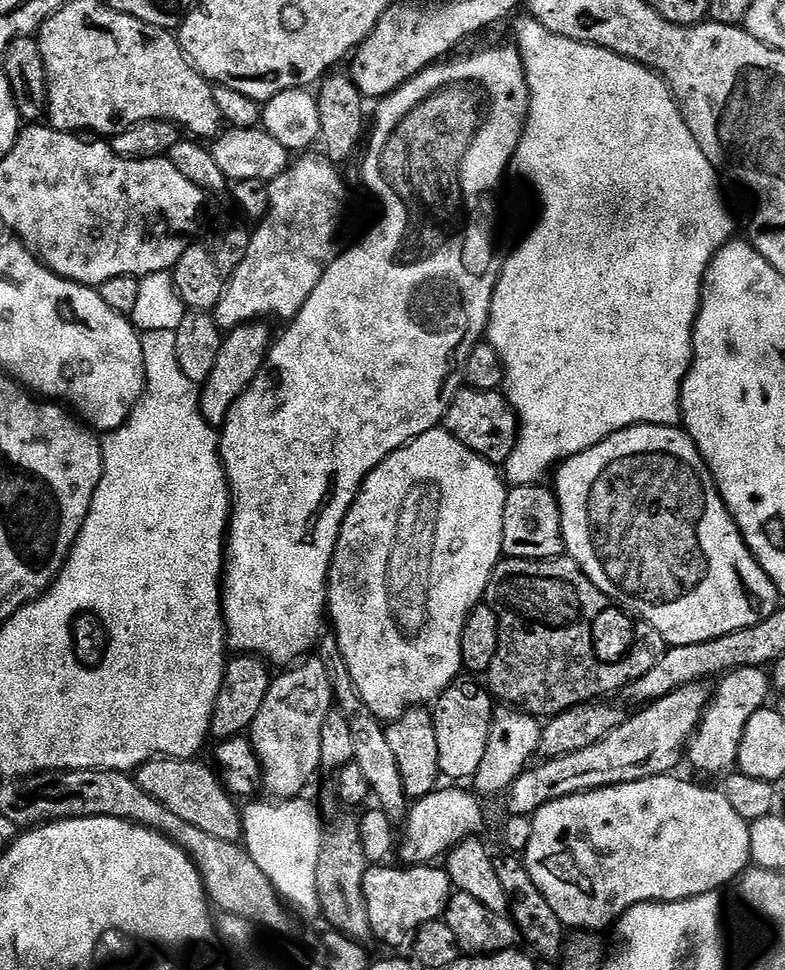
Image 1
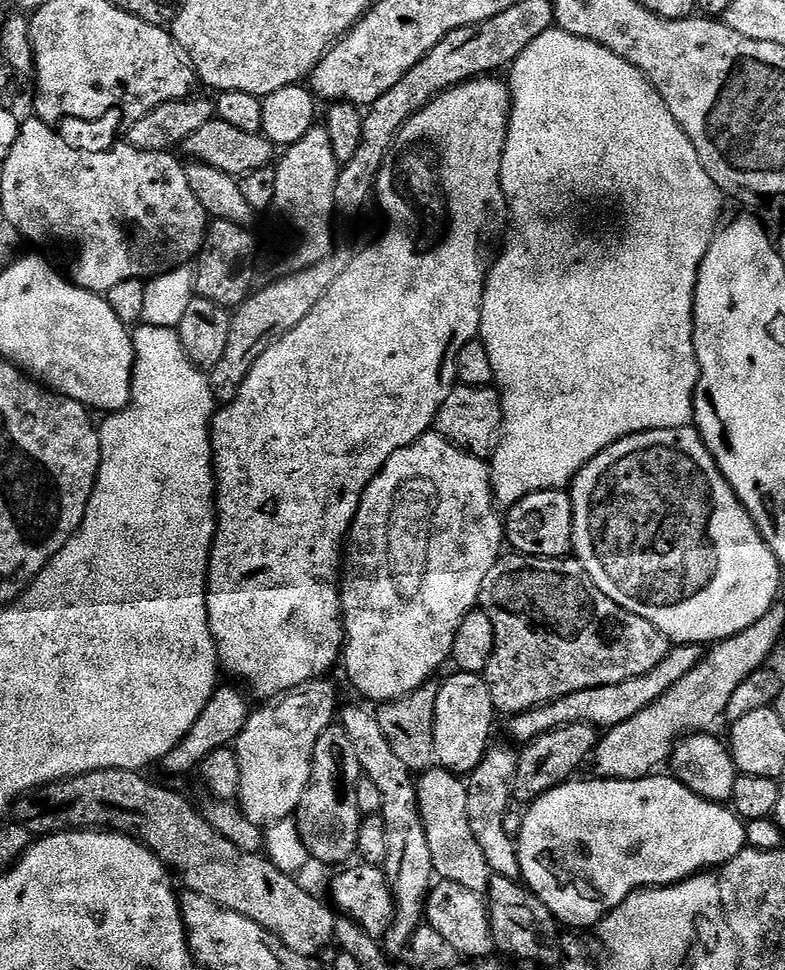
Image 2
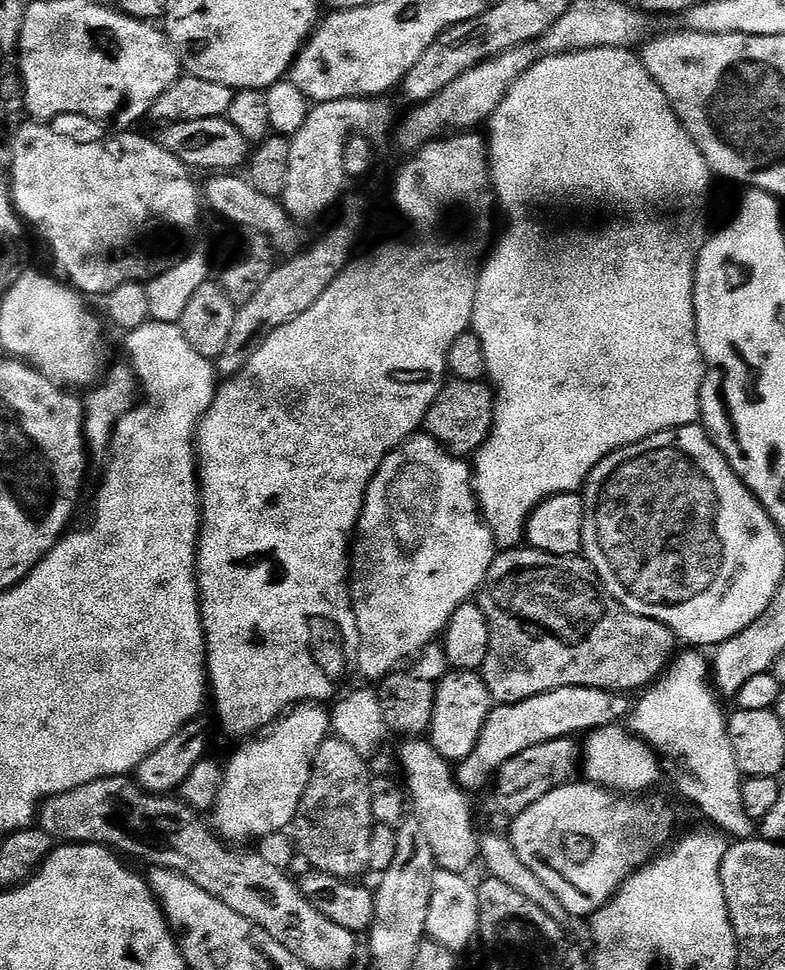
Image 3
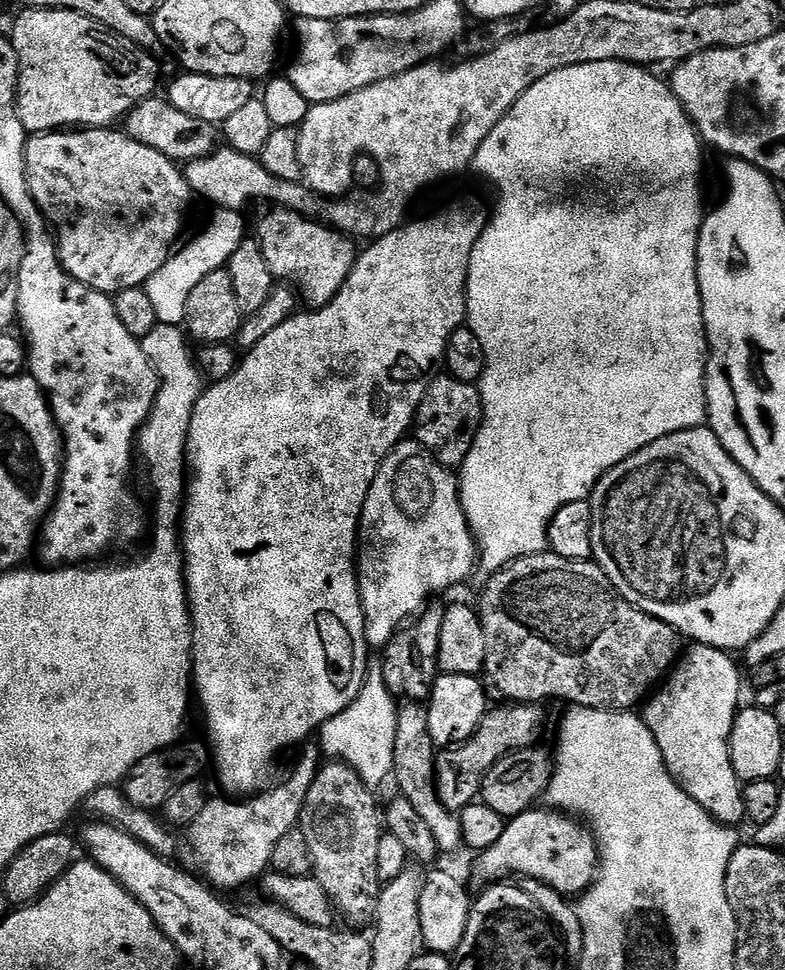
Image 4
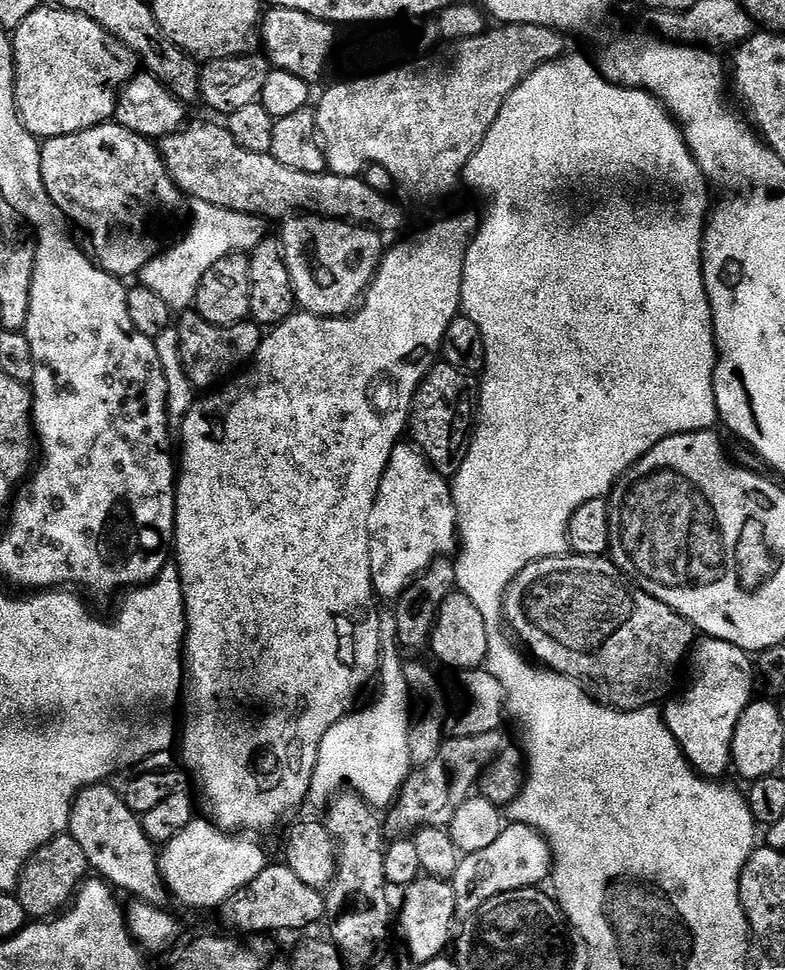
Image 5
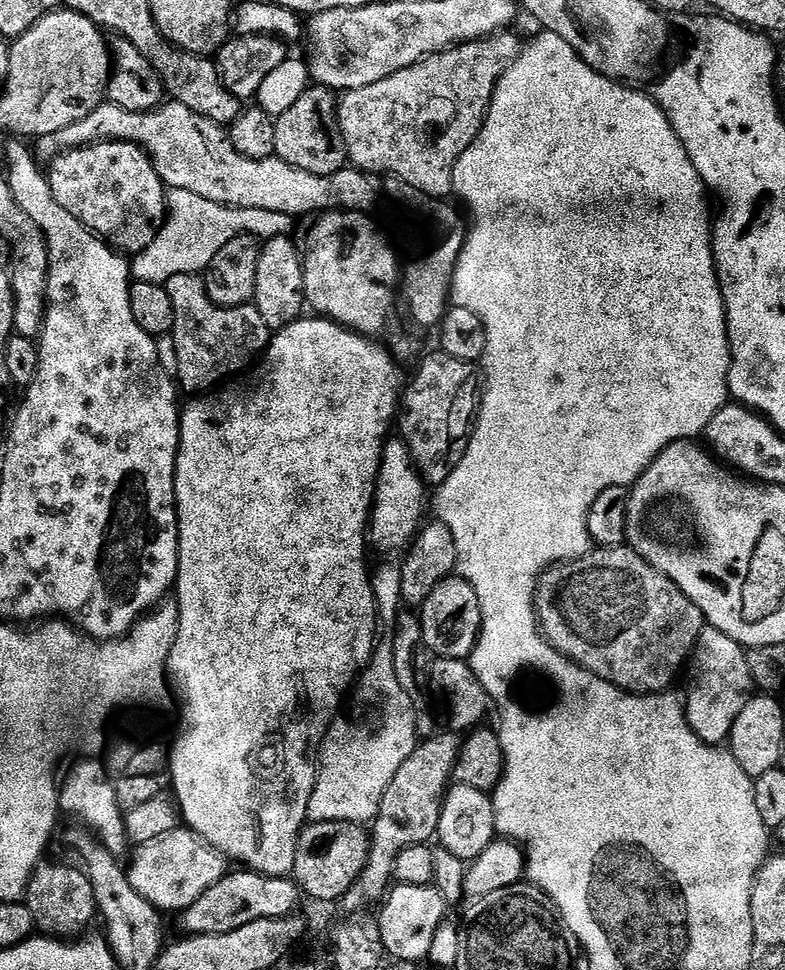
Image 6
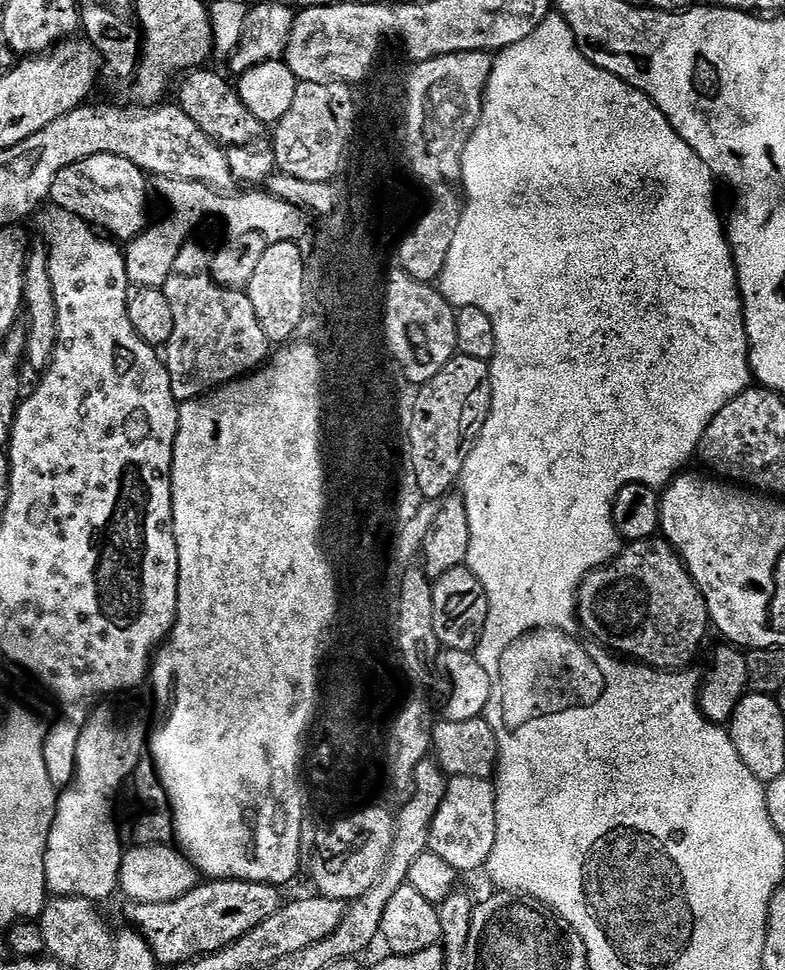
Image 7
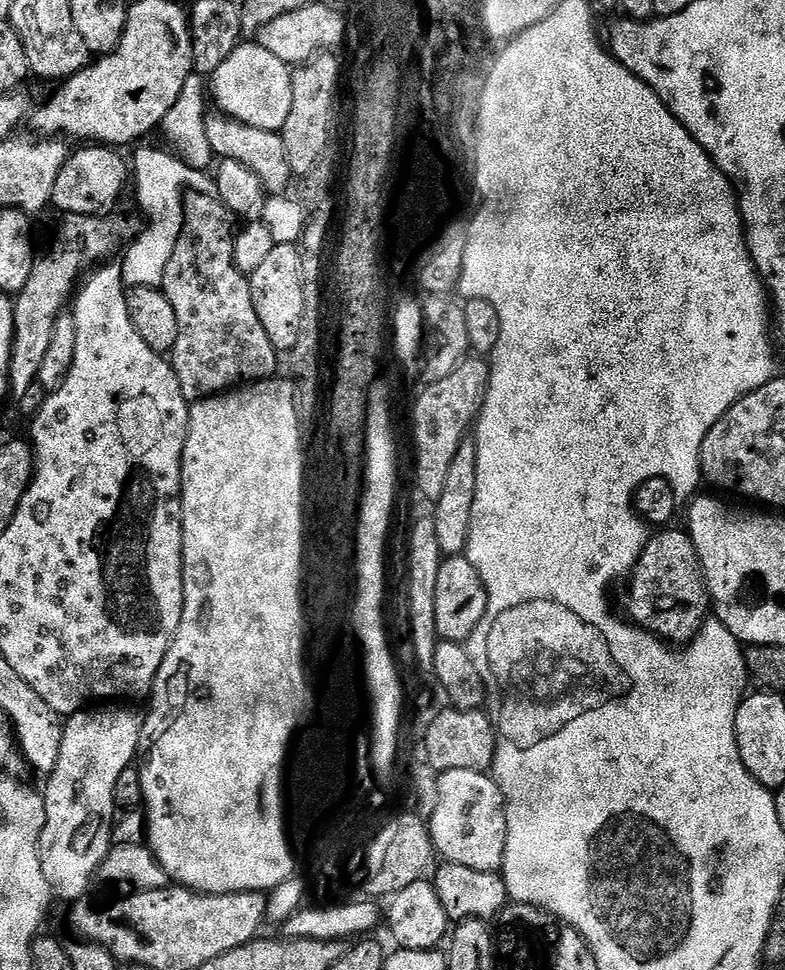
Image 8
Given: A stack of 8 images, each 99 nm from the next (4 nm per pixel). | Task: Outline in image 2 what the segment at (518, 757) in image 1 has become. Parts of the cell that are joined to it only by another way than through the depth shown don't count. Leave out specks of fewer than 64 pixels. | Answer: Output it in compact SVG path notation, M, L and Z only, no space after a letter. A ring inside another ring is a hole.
M491 745L482 762L469 773L466 780L468 820L472 833L482 847L482 852L493 875L519 879L520 859L517 856L515 839L506 834L504 816L512 806L514 778L517 776L517 758L519 753L508 746Z

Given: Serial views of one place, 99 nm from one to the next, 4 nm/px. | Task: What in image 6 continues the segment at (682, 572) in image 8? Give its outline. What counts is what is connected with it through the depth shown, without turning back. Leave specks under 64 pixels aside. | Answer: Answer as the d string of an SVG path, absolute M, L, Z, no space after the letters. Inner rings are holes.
M600 546L586 553L586 555L578 557L577 560L565 560L563 564L552 565L551 568L545 571L536 584L535 602L538 627L545 641L551 647L559 650L568 660L574 661L579 668L585 668L587 672L592 672L595 676L602 678L606 682L616 684L626 692L637 694L663 692L671 689L673 687L671 685L672 679L679 672L681 675L682 669L689 663L692 652L696 649L698 638L706 627L702 610L698 610L698 606L694 606L694 602L690 602L690 598L686 598L686 594L682 594L682 590L678 590L678 586L674 586L674 582L670 582L670 578L666 578L666 574L662 574L657 568L650 566L650 562L643 560L630 546L617 546L615 548Z

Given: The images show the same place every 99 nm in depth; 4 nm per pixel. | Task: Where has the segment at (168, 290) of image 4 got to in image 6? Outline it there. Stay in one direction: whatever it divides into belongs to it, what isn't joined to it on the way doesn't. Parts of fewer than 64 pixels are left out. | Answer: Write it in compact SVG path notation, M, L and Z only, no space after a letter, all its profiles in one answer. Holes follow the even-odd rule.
M171 189L167 193L168 215L159 234L131 261L133 277L142 282L167 285L170 278L178 274L203 273L214 262L214 254L235 236L249 235L267 242L275 236L287 236L293 230L293 217L278 214L278 210L250 210L249 208L229 208L227 204L210 202L190 194L190 190Z

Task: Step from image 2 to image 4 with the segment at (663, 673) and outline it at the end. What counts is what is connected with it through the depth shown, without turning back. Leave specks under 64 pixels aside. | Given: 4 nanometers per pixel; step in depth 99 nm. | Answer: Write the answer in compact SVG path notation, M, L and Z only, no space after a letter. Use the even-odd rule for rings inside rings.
M504 702L501 708L489 707L476 732L461 744L439 749L436 758L436 792L450 812L459 814L466 806L477 803L484 775L504 756L519 748L531 748L544 728L544 712L540 704Z

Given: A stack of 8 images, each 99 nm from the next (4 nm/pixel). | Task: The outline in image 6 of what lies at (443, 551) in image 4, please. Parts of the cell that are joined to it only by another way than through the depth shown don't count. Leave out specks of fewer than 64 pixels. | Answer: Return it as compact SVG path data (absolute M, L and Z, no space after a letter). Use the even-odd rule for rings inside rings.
M392 438L384 445L380 459L380 472L376 475L376 494L370 513L370 540L384 552L400 552L411 545L425 523L430 492L416 469L416 463L408 452L403 439Z

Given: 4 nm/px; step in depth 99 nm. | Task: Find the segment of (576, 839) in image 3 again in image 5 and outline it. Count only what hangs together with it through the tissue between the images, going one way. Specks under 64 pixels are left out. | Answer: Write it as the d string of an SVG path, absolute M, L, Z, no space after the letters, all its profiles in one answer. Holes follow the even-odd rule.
M509 823L498 834L497 840L482 850L461 855L458 870L450 877L456 892L456 915L467 918L478 910L491 896L519 888L535 888L549 879L554 863L548 839L529 824Z

